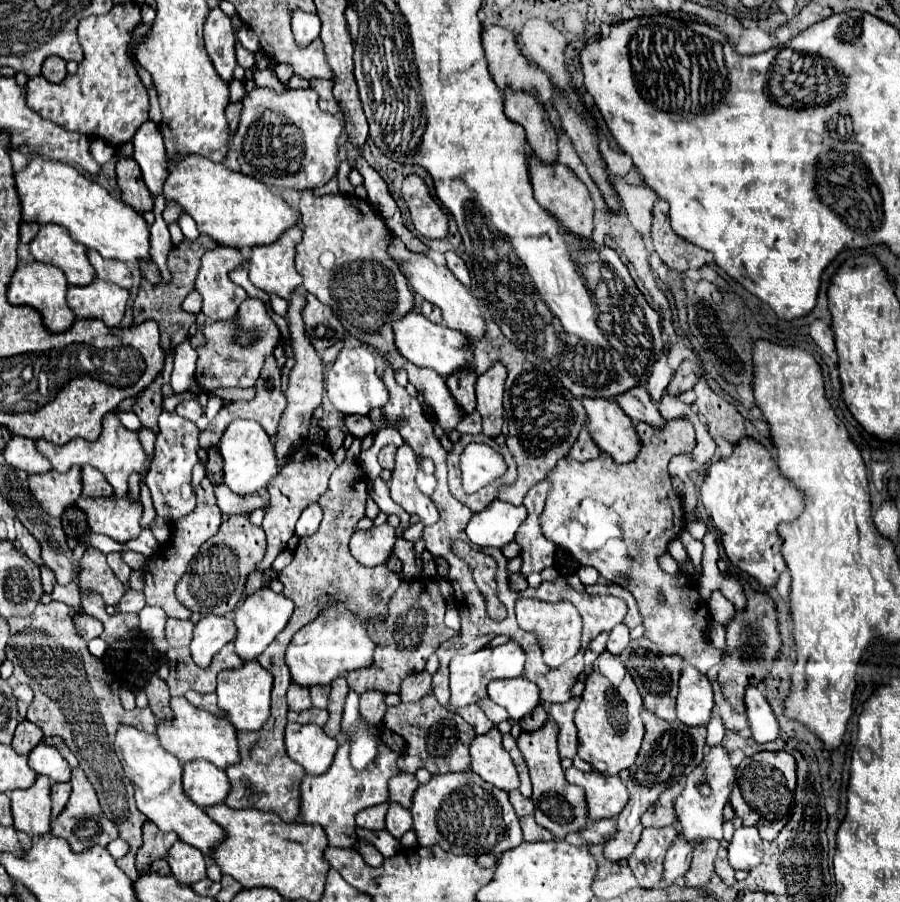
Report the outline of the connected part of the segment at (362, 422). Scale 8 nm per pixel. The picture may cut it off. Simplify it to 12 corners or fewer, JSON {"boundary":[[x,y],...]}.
{"boundary":[[343,416],[343,424],[359,438],[375,432],[367,416]]}

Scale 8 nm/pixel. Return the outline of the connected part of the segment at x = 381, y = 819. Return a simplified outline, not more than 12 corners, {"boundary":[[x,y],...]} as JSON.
{"boundary":[[389,802],[361,810],[359,828],[385,830]]}

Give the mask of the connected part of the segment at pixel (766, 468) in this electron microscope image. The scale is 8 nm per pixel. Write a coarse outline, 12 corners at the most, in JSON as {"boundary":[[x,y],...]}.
{"boundary":[[741,438],[701,502],[725,554],[763,588],[785,570],[777,526],[805,494]]}

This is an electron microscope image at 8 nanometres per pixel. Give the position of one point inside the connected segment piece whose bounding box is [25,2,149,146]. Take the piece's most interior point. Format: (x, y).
(103, 99)

